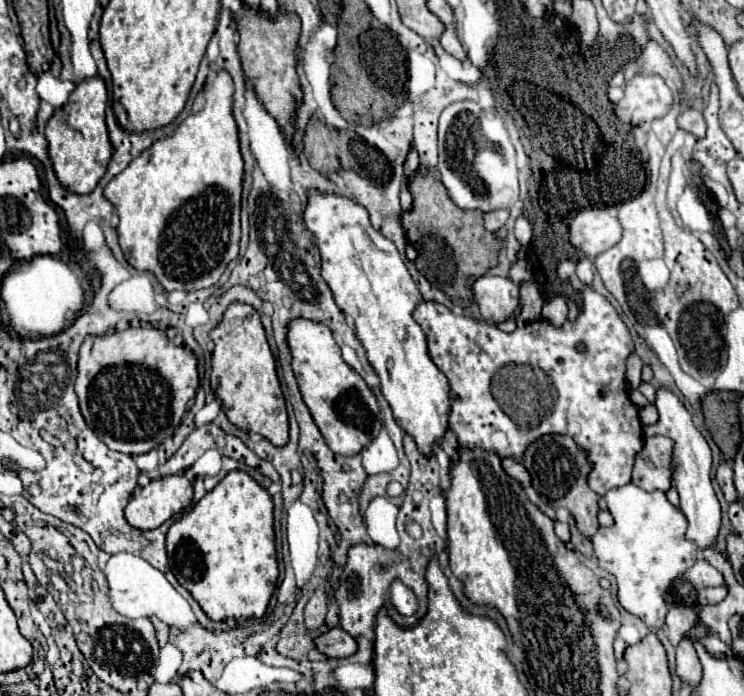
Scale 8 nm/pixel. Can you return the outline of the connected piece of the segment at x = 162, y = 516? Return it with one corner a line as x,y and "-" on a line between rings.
176,474
152,480
148,486
136,490
124,516
128,524
138,530
154,530
190,504
192,484
182,474

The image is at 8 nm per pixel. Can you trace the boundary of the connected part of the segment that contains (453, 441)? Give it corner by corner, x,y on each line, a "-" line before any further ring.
448,428
442,441
442,448
449,458
454,458
454,460
456,460
456,456
458,456
458,445
459,444
455,434
450,428

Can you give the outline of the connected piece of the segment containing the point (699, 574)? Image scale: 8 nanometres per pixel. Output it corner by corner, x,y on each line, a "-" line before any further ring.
698,560
698,562
684,574
684,578
686,578
690,584
694,584
696,590
724,584
722,574
720,574
712,564
708,564
706,560

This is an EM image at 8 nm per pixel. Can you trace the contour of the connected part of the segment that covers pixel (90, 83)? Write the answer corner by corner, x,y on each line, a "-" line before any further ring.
100,76
86,78
70,94
66,106
56,110
46,124
48,156
54,168
54,176
68,192
90,194
106,172
108,160
112,156
106,122
104,122
106,102
108,102
108,92
104,80

